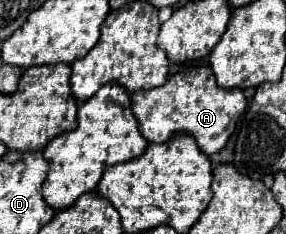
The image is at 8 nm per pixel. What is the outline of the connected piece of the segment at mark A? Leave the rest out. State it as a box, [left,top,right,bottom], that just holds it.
[132,67,246,153]

